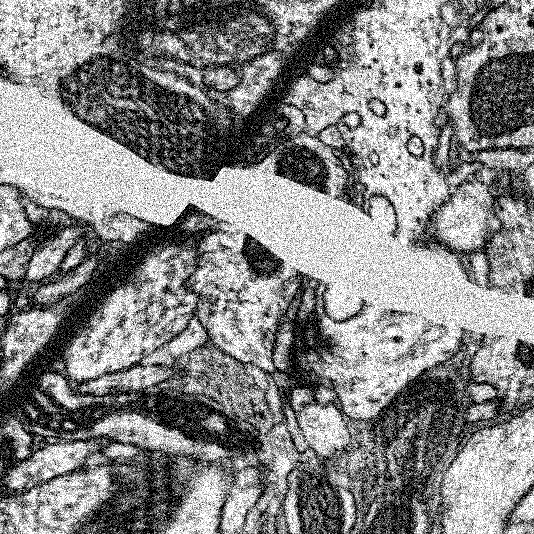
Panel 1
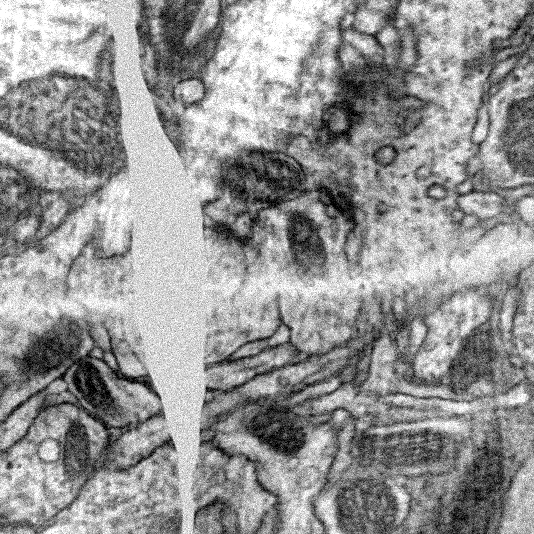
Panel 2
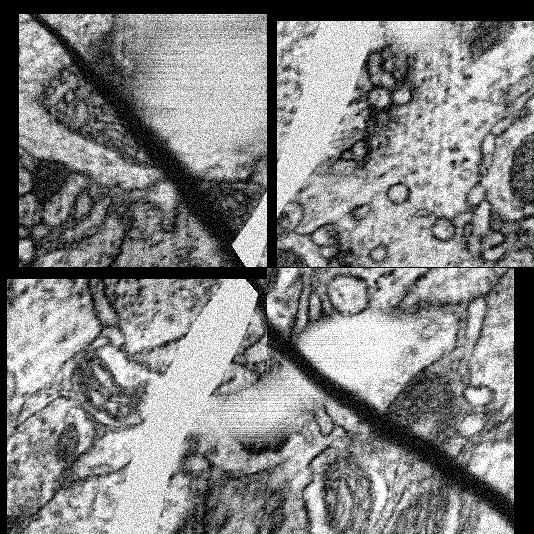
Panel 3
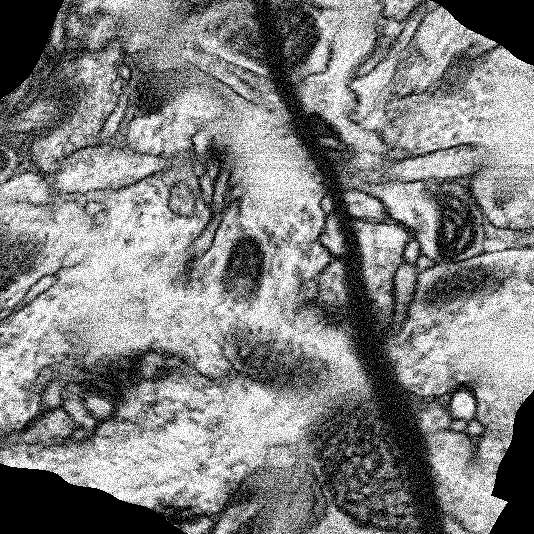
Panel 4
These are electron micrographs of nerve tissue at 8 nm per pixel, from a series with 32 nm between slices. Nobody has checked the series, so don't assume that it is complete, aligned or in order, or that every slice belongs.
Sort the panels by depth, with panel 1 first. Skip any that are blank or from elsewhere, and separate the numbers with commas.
1, 3, 4, 2

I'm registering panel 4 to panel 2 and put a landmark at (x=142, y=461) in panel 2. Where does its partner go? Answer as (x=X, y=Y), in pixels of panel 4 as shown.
(x=445, y=147)

